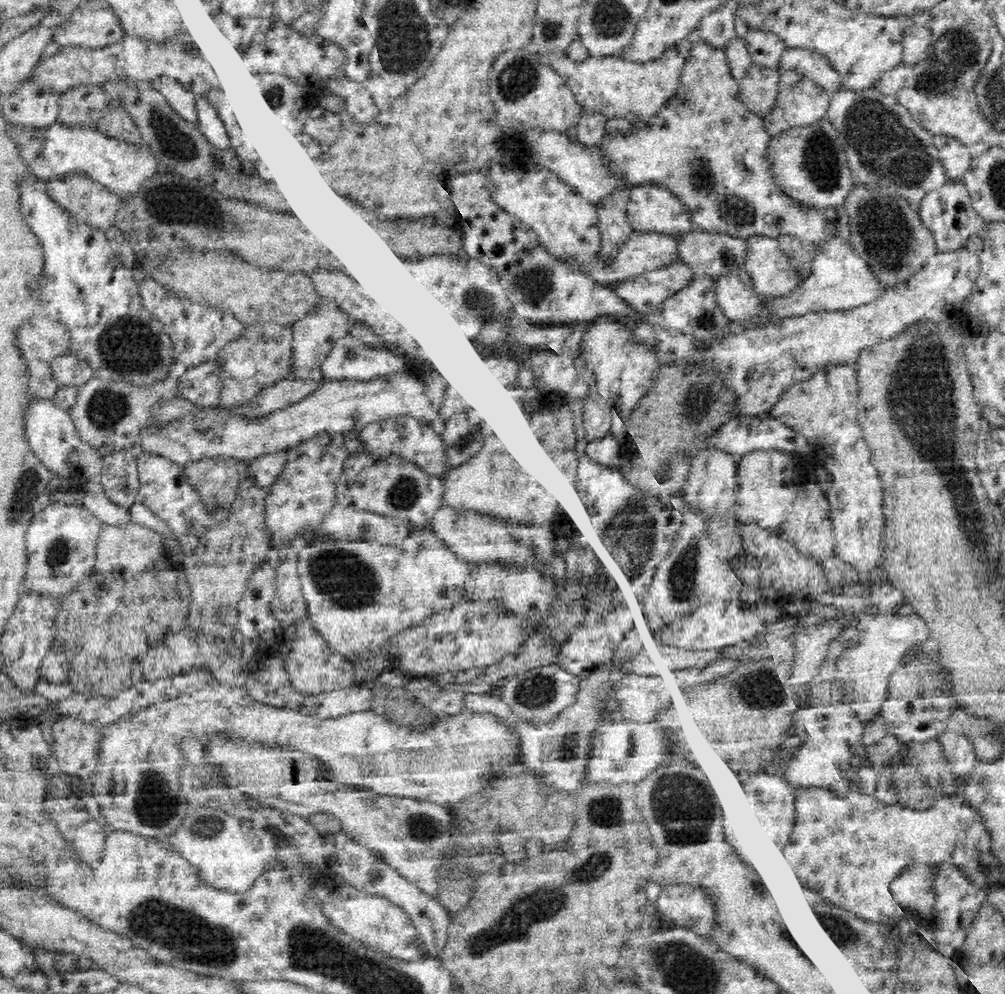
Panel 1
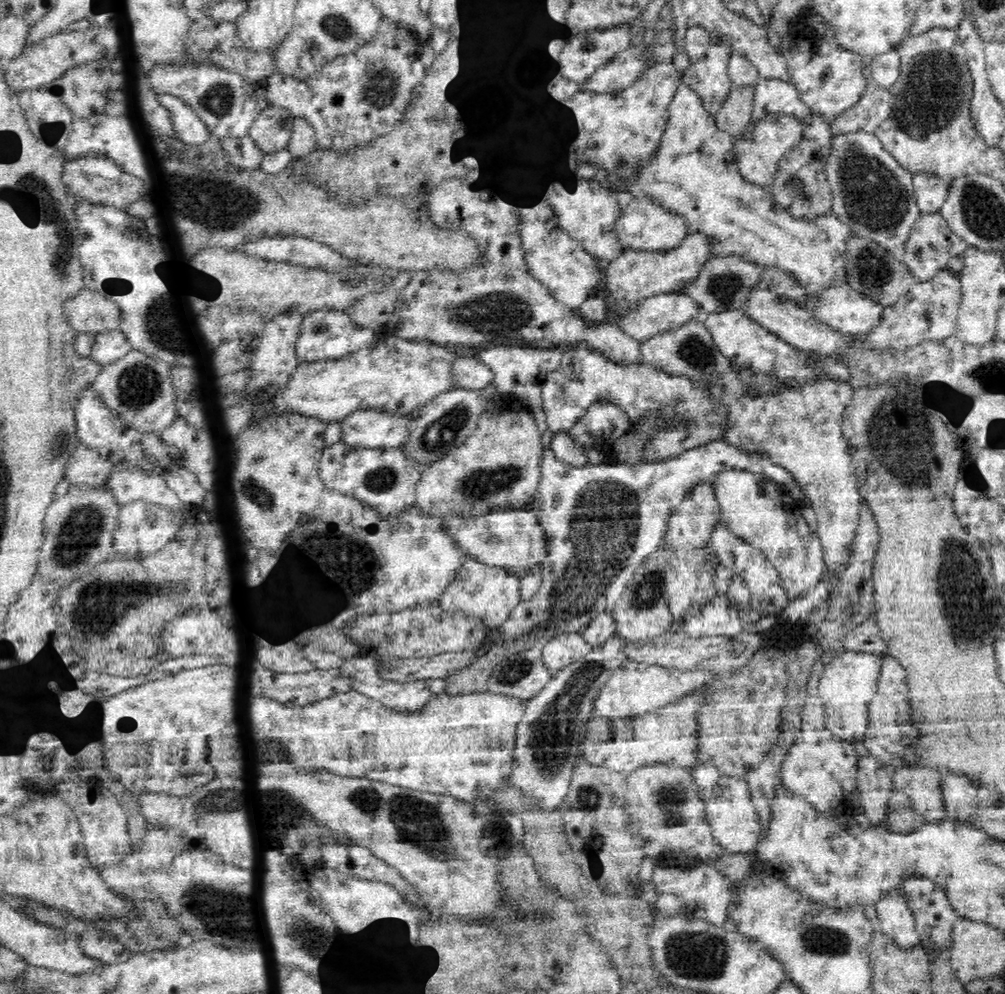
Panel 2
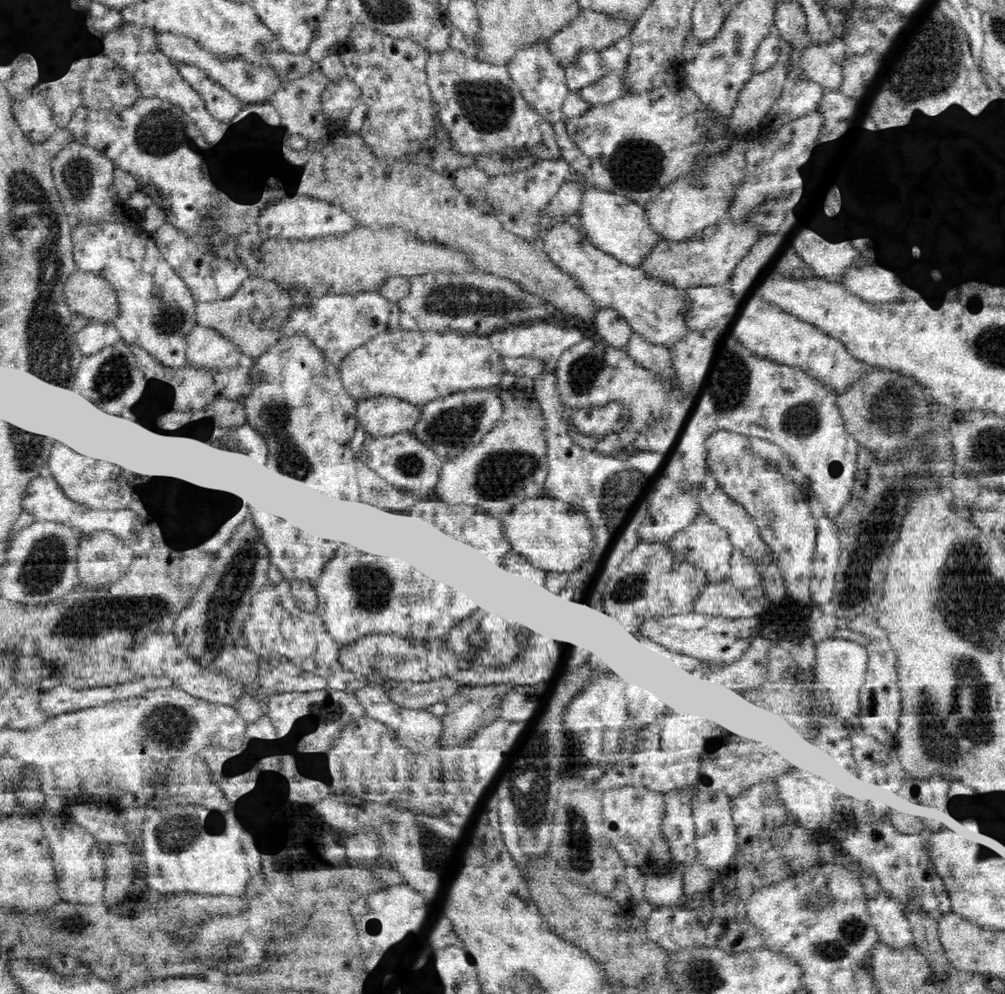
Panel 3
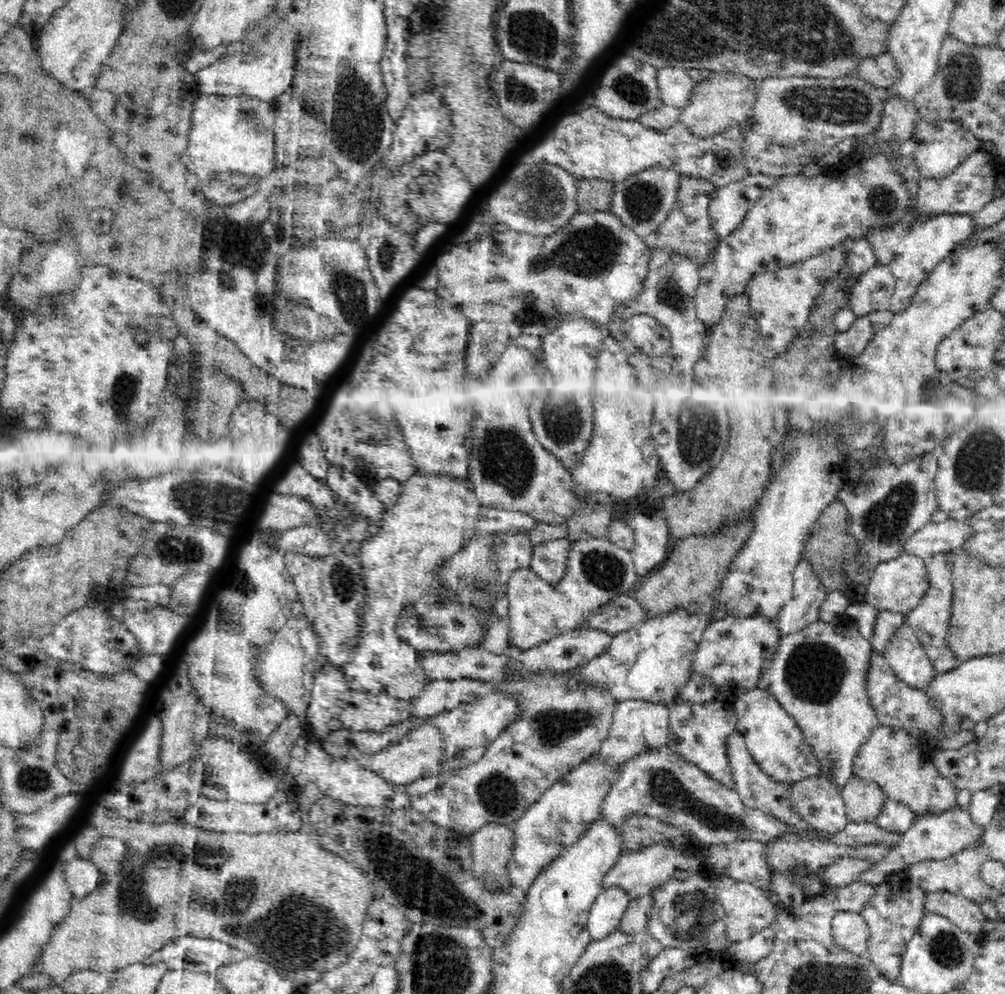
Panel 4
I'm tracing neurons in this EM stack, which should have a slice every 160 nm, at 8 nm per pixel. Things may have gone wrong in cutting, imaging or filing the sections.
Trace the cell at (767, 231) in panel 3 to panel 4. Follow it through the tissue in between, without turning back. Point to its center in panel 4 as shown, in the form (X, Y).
(743, 861)

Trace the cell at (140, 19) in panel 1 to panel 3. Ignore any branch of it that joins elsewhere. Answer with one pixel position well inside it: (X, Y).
(230, 30)

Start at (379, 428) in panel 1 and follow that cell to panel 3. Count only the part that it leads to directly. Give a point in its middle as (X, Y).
(388, 417)

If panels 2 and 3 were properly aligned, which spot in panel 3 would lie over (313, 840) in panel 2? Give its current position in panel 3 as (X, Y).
(342, 861)

